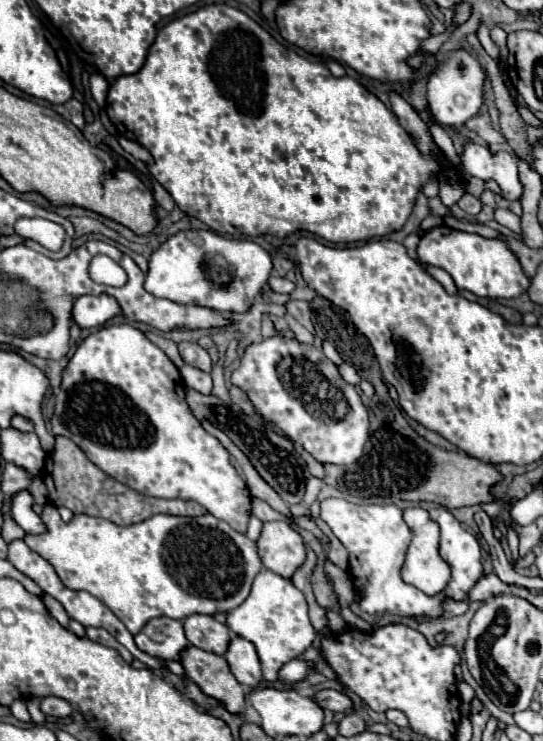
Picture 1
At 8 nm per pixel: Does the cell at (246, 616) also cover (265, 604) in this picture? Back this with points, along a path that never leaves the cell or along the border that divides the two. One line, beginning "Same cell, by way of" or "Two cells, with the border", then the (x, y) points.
Same cell, by way of (258, 614)

